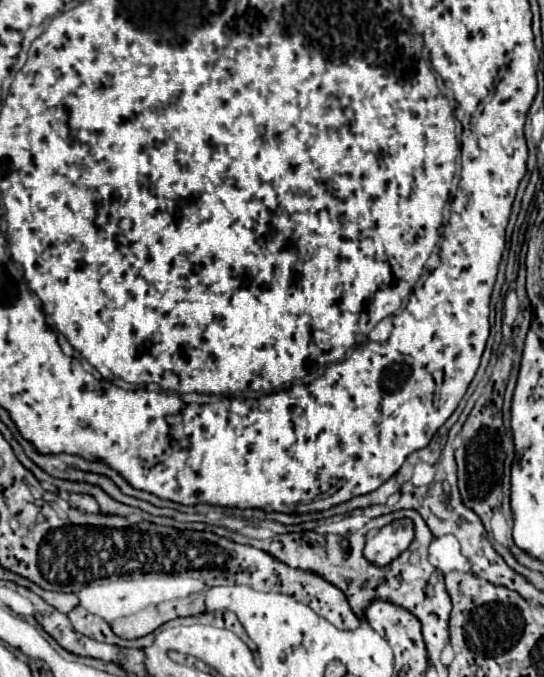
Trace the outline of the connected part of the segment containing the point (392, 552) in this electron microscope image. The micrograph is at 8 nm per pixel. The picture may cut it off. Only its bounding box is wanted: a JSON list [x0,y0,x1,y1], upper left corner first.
[365,521,413,567]

